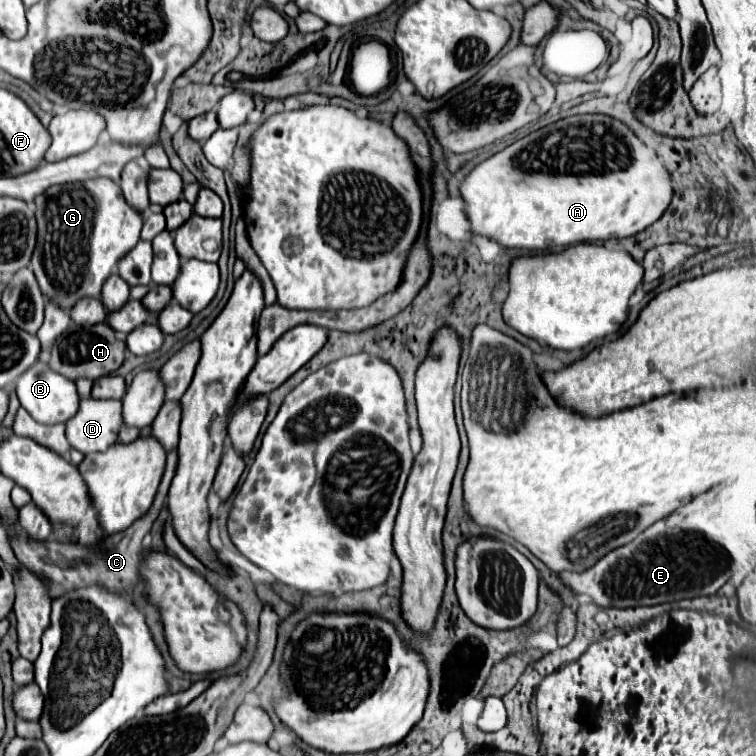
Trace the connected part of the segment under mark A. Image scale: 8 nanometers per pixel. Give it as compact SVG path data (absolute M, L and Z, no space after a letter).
M574 115L574 117L566 117L560 119L548 127L542 127L530 135L526 135L524 139L516 141L514 145L506 147L504 151L492 155L490 159L482 161L480 165L476 165L460 183L458 187L460 197L466 203L464 215L470 223L470 233L472 237L488 237L494 239L500 247L506 249L528 249L528 251L542 251L542 249L554 249L554 247L570 247L576 243L594 243L594 241L606 241L606 239L622 239L622 237L632 237L638 235L640 231L644 231L646 227L650 227L654 221L658 221L662 217L662 213L666 211L666 207L670 205L672 199L672 181L668 171L664 169L662 161L652 153L652 149L648 149L624 123L606 117L606 115Z

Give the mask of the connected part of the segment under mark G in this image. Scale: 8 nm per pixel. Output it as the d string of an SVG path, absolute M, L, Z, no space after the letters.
M90 179L82 183L56 185L34 199L38 241L32 253L30 267L38 279L44 297L62 309L72 309L82 297L100 297L104 281L114 273L118 261L138 243L142 215L128 207L118 183L110 179Z

